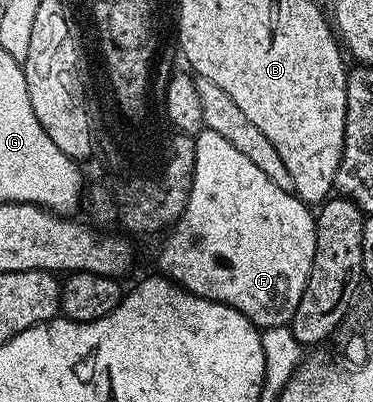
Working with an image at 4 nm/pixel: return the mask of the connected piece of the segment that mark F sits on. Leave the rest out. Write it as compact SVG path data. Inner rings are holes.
M203 128L193 135L193 140L195 171L192 176L192 188L184 212L179 216L177 222L169 227L168 233L165 235L167 238L163 240L162 247L158 250L158 266L162 269L159 271L190 294L236 308L244 316L248 316L248 320L259 328L289 324L296 312L296 304L300 304L300 296L304 296L308 272L312 268L312 260L316 252L318 228L311 207L303 202L297 194L279 188L277 184L272 184L272 180L268 180L268 176L264 176L264 172L260 172L260 168L256 168L256 164L252 164L252 160L248 160L248 156L244 156L244 152L237 150L233 144L228 144L228 140L224 140L224 136L218 135L217 132Z

